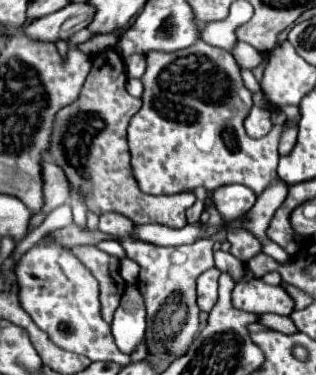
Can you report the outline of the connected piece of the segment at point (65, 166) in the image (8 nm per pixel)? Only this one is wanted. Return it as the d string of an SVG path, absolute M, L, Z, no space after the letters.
M103 51L101 55L93 55L93 67L91 73L87 75L81 95L77 101L73 101L71 105L63 107L61 111L57 111L57 119L53 125L53 133L51 133L51 159L63 169L67 181L69 181L69 189L71 191L81 191L81 195L85 195L85 205L89 211L93 211L95 215L103 215L103 213L119 213L125 215L129 219L133 219L135 223L143 225L143 223L161 223L167 227L185 227L187 219L185 219L185 211L195 203L195 195L193 193L177 193L177 195L147 195L143 191L139 191L137 179L131 173L131 163L129 163L129 145L127 145L127 125L129 119L137 113L137 109L141 107L141 99L131 97L125 91L125 65L123 59L117 51Z

